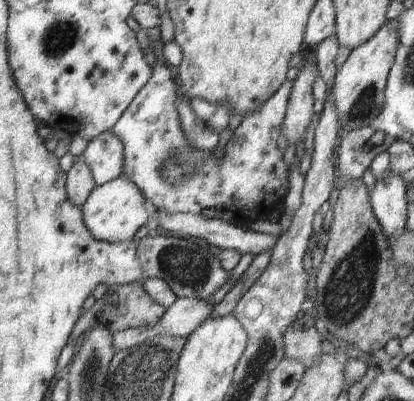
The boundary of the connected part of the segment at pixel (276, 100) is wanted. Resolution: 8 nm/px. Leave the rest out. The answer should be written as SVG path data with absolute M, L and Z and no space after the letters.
M156 60L151 67L151 77L147 84L136 94L130 106L110 130L124 145L124 176L142 191L154 210L163 213L192 213L202 216L210 213L236 226L248 226L256 220L268 219L277 207L284 204L289 190L289 168L284 162L276 140L281 135L292 85L293 82L286 79L280 88L259 106L259 110L256 109L243 116L233 131L233 137L224 146L224 156L218 158L214 153L195 149L187 141L176 110L176 101L180 93L175 70L168 64Z

